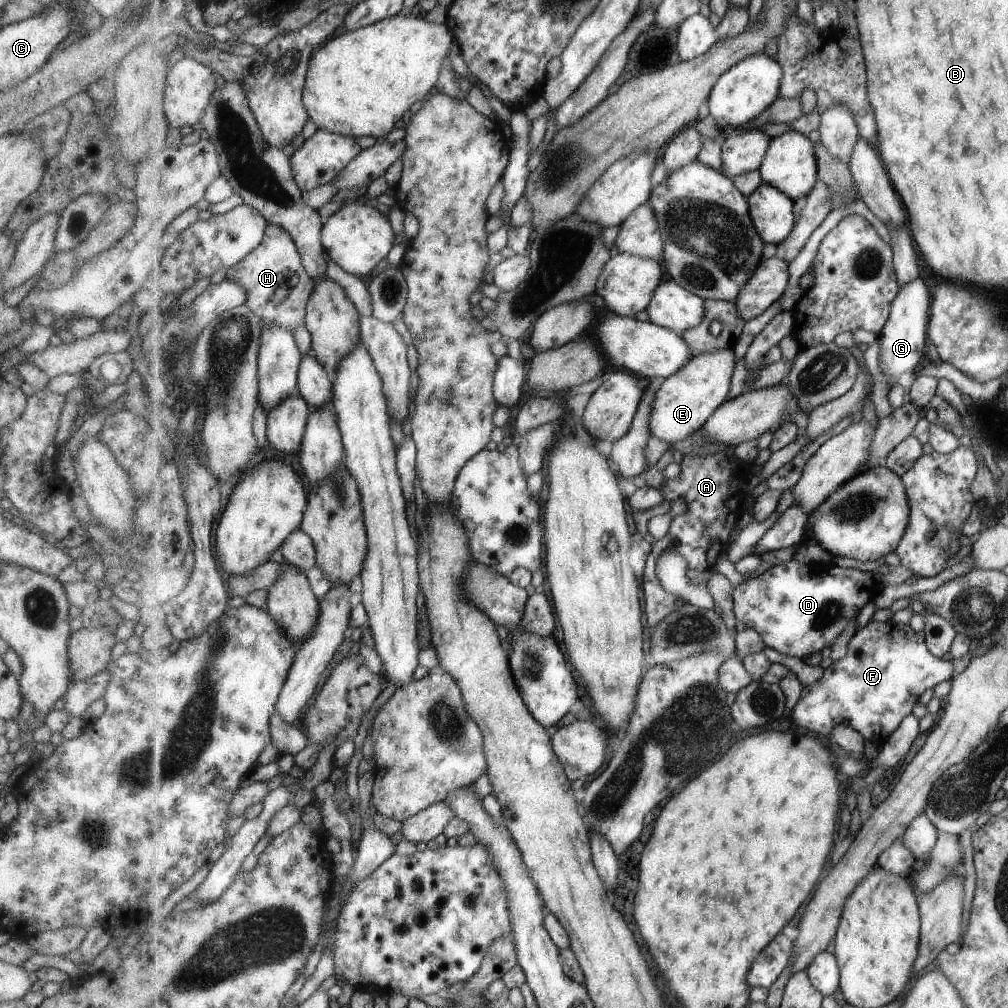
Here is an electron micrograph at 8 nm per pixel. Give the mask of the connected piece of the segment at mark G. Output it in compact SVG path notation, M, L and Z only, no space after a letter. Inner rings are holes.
M919 276L917 280L912 280L909 284L900 287L900 291L893 302L889 320L878 335L879 366L882 369L886 383L893 380L897 381L905 370L914 370L915 372L926 361L927 338L931 320L932 292L927 286L927 282Z

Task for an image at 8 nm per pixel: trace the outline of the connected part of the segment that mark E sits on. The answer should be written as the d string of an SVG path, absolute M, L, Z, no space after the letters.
M725 347L708 353L695 353L677 373L660 381L651 415L651 432L665 442L674 443L693 435L710 420L714 412L729 398L731 378L737 356L733 347Z

